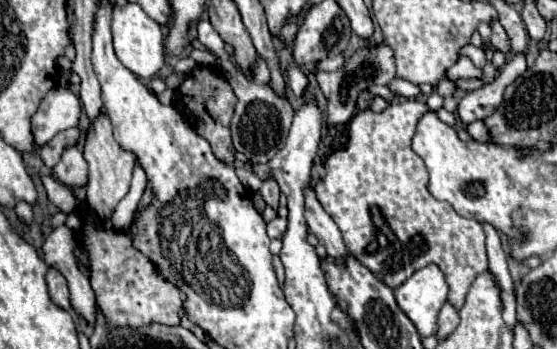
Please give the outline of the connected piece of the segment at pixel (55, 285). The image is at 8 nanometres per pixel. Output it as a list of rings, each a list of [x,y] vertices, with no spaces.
[[[50,269],[50,271],[46,273],[46,283],[48,283],[48,293],[50,293],[52,303],[58,305],[58,307],[64,309],[64,311],[72,311],[66,279],[64,279],[56,269]]]

